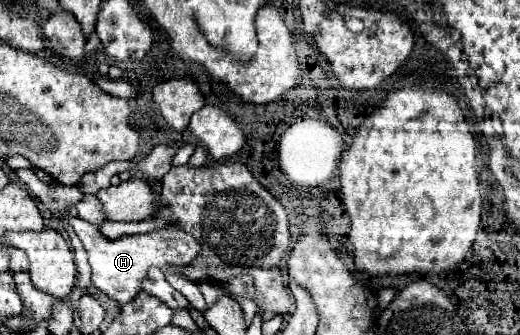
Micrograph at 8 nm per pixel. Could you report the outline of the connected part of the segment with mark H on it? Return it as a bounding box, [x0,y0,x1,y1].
[65,216,199,304]

